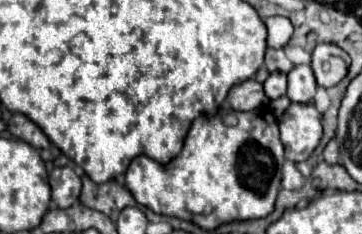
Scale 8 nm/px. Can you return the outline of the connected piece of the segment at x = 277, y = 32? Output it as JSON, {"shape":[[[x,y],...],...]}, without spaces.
{"shape":[[[269,17],[265,19],[265,27],[267,27],[267,45],[273,49],[283,49],[291,35],[293,35],[293,25],[287,17]]]}

